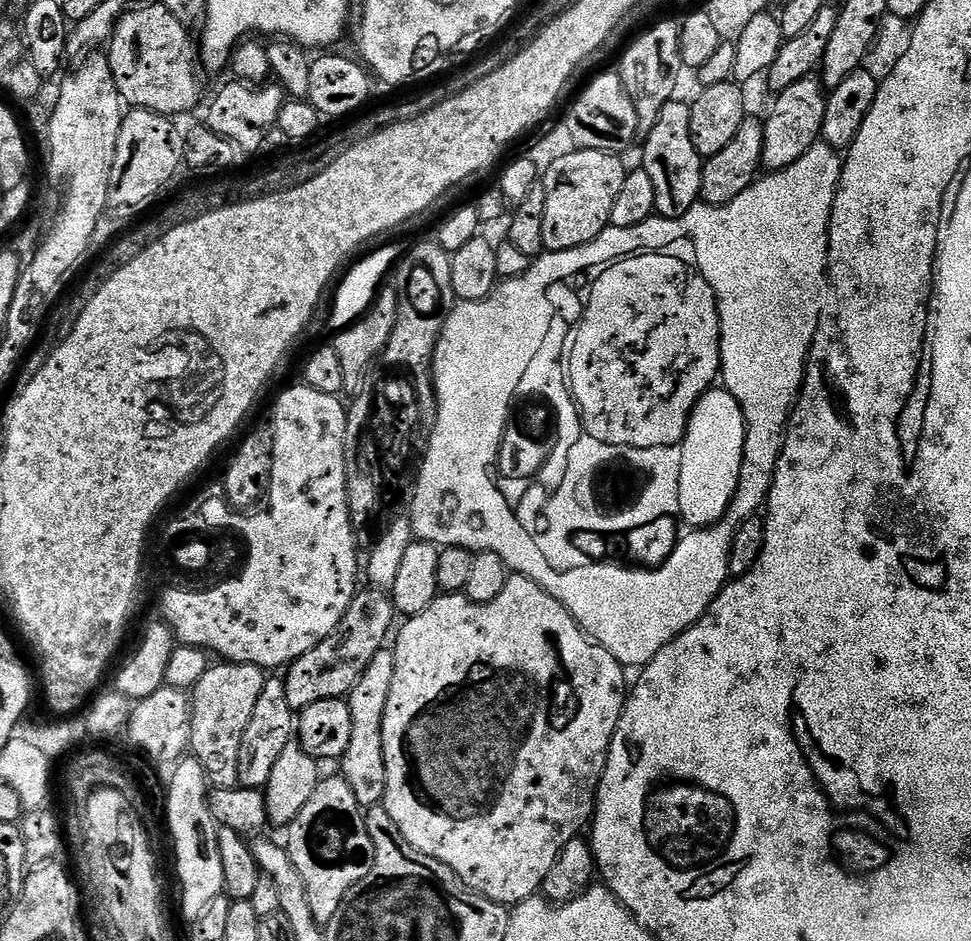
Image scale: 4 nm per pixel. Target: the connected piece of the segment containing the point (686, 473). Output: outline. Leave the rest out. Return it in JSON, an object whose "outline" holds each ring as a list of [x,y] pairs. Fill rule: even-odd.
{"outline":[[[723,387],[708,389],[693,406],[678,450],[680,473],[676,476],[684,515],[693,524],[713,523],[719,515],[725,514],[729,502],[735,499],[741,478],[744,457],[741,440],[745,430],[745,416],[738,400]]]}

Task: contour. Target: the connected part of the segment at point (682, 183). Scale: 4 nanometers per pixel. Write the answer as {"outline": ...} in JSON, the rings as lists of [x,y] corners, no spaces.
{"outline":[[[672,99],[662,106],[662,114],[658,114],[658,122],[654,122],[654,130],[643,141],[644,160],[642,167],[654,182],[654,202],[656,212],[667,220],[686,214],[700,200],[702,186],[702,170],[704,165],[698,150],[694,150],[694,142],[690,138],[689,105]]]}

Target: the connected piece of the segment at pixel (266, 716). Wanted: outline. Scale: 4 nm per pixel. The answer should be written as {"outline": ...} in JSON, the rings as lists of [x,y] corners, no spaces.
{"outline":[[[272,674],[265,679],[262,695],[254,705],[254,715],[250,717],[250,726],[246,726],[246,734],[242,734],[242,750],[238,754],[239,787],[264,789],[270,778],[270,770],[274,770],[274,762],[294,740],[294,710],[290,702],[286,702],[286,686],[279,675]]]}

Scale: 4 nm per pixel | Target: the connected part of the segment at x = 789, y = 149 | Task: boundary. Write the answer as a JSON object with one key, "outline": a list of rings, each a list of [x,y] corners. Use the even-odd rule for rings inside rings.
{"outline":[[[816,78],[799,80],[778,93],[763,121],[764,141],[760,162],[768,172],[781,172],[786,166],[798,162],[798,158],[802,158],[802,154],[806,154],[806,150],[821,139],[820,131],[827,105],[826,89]]]}

